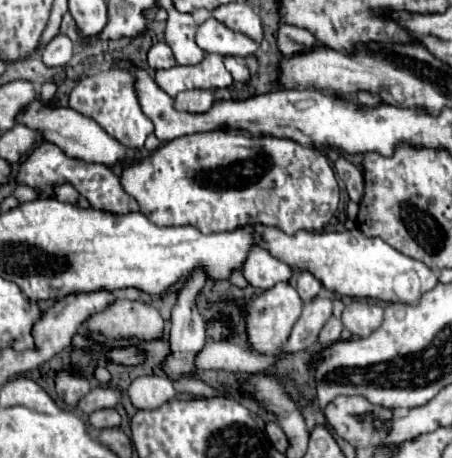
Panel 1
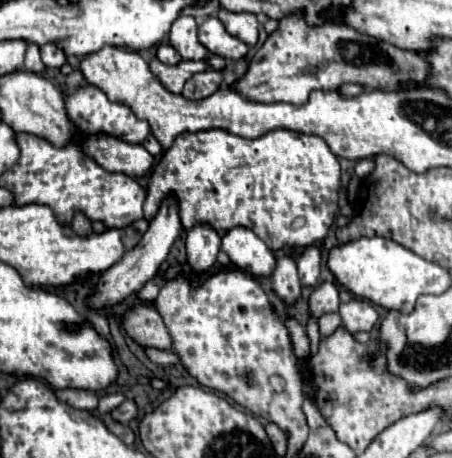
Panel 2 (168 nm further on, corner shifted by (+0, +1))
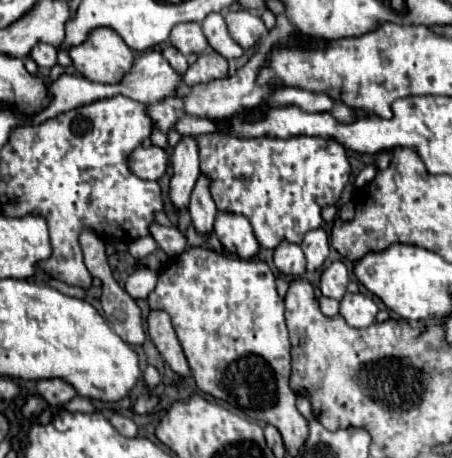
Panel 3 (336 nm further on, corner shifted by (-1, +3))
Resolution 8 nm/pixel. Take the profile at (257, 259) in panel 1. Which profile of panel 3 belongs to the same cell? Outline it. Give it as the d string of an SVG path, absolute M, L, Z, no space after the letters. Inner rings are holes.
M219 212L215 220L215 234L221 240L223 248L239 258L249 260L259 254L259 242L245 216Z

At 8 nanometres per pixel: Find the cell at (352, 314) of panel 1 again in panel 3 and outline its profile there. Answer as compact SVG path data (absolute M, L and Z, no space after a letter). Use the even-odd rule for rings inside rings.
M345 294L341 300L339 314L345 318L345 322L353 328L367 328L375 322L377 316L377 304L365 296L365 294Z

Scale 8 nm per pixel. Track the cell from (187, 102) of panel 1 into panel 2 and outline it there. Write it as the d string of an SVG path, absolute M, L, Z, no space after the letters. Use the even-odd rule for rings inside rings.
M208 70L208 72L198 72L194 74L182 94L190 100L200 100L200 98L208 98L210 94L214 94L218 88L220 88L220 82L222 82L222 72L220 70Z

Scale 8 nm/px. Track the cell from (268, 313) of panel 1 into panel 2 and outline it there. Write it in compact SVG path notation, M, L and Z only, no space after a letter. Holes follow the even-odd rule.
M280 258L276 262L276 268L272 272L272 286L274 292L284 300L284 302L294 302L300 296L300 278L296 270L294 258Z

